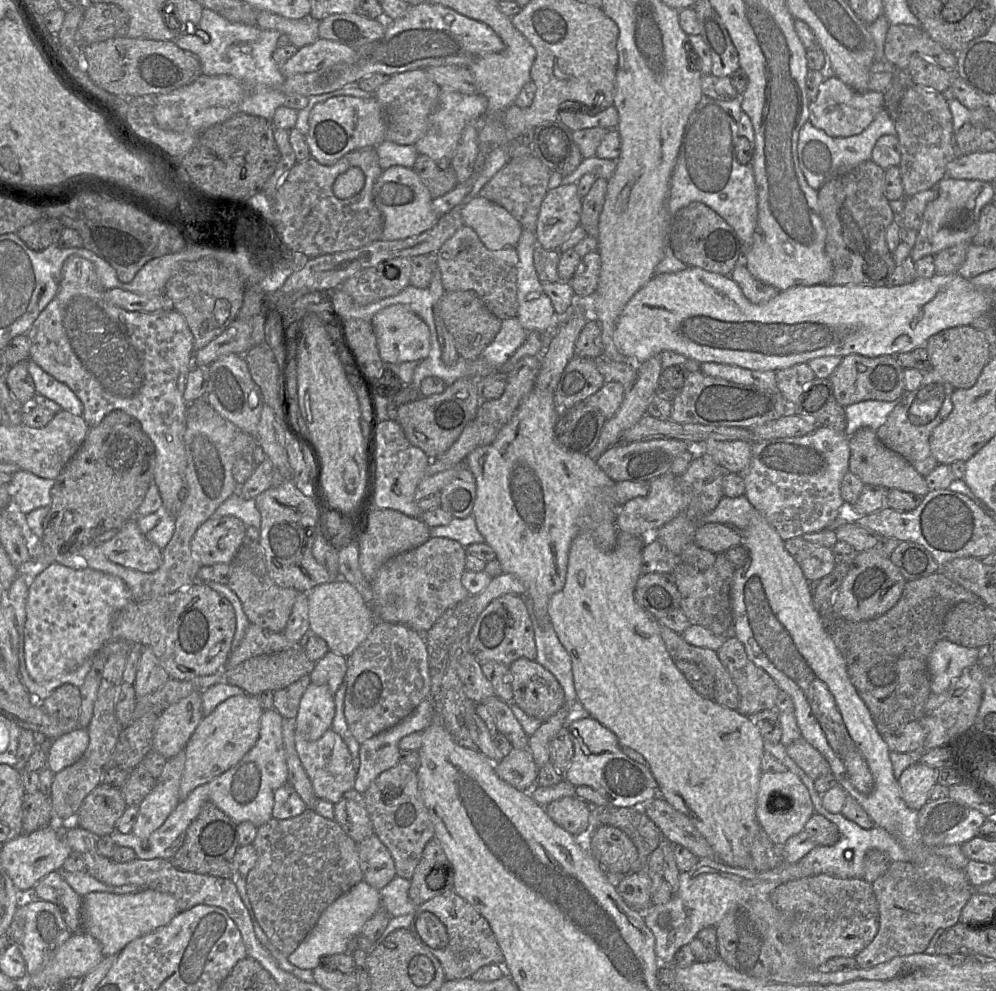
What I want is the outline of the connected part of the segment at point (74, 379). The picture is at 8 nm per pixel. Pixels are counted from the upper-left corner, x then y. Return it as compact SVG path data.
M79 256L68 257L62 267L61 280L56 296L39 314L34 321L27 335L30 341L30 360L40 366L46 373L56 380L67 385L79 398L83 405L82 417L89 428L97 426L101 420L114 410L121 410L134 417L141 425L143 431L148 435L155 446L155 466L153 471L153 481L157 485L163 503L163 512L172 514L174 517L178 513L185 493L185 469L187 465L186 451L184 445L184 433L186 428L187 403L183 393L186 378L193 367L194 339L183 316L174 309L167 312L129 312L117 307L105 300L104 291L100 288L98 277L93 264L85 258Z

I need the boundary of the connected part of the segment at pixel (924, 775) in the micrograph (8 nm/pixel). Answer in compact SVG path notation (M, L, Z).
M917 760L902 772L898 783L907 806L919 811L929 801L929 793L937 783L937 769Z

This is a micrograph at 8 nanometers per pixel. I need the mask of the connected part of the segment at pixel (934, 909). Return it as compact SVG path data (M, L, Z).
M910 861L892 862L889 869L871 885L878 903L879 928L872 942L855 956L861 969L872 968L899 956L924 953L938 929L947 929L959 922L961 911L973 894L970 883L966 886L949 886L930 880Z

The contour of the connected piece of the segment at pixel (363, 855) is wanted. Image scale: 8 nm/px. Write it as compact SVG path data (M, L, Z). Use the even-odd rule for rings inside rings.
M375 833L356 843L363 880L380 891L396 876L393 857Z

